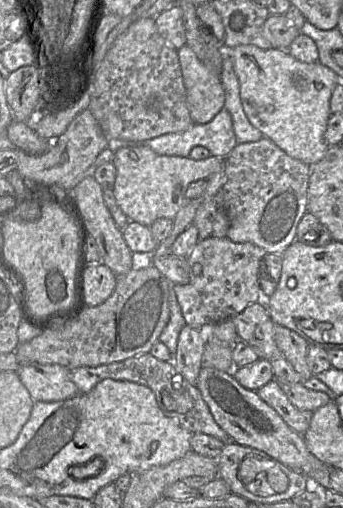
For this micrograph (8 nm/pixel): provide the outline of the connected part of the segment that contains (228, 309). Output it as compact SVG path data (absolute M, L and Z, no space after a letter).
M214 236L200 239L187 256L187 261L191 269L194 264L201 264L201 274L194 276L192 271L189 283L173 285L186 324L209 329L216 323L242 313L250 304L262 301L258 272L260 261L266 254L265 249L249 242L234 243L227 237Z

